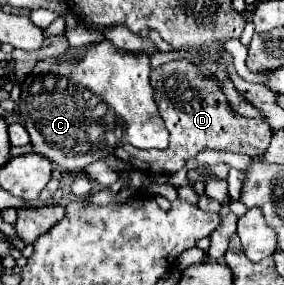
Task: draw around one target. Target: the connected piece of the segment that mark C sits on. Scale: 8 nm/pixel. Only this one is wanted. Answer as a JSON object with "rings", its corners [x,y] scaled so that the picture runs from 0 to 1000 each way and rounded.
{"rings":[[[359,140],[324,154],[289,204],[197,196],[190,211],[141,211],[120,253],[77,288],[63,400],[106,470],[120,533],[169,554],[190,582],[225,596],[296,596],[338,561],[380,554],[430,505],[465,505],[500,526],[585,519],[592,456],[542,365],[528,302],[528,211],[507,189],[430,182]]]}

